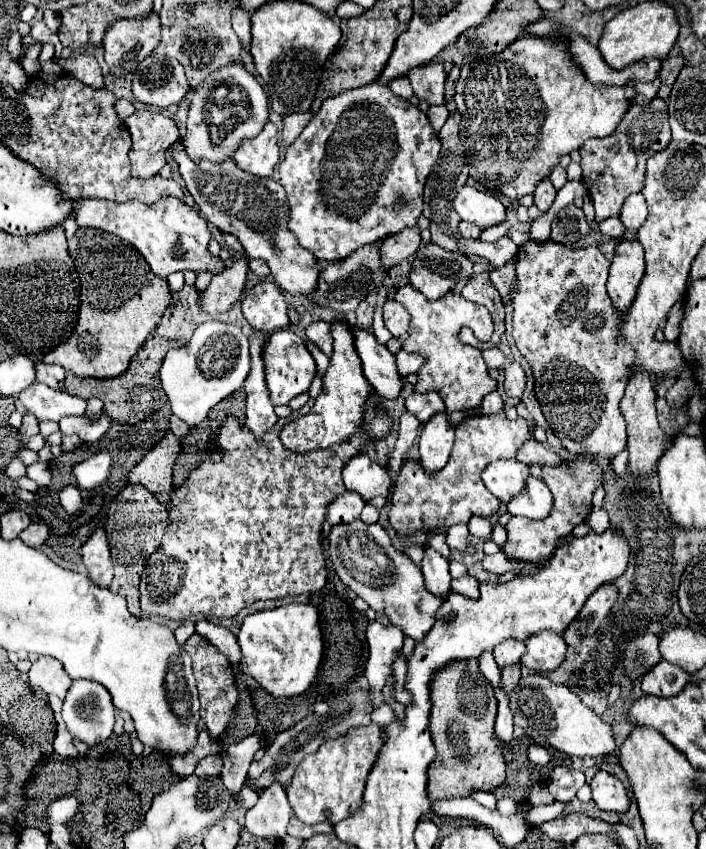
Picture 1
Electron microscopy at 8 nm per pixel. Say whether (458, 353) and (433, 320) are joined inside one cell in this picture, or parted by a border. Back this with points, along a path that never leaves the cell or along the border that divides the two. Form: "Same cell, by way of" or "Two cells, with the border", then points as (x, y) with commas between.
Same cell, by way of (445, 337)

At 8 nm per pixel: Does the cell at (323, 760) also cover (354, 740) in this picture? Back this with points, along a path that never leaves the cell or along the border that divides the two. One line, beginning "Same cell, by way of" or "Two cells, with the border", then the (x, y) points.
Same cell, by way of (337, 747)

